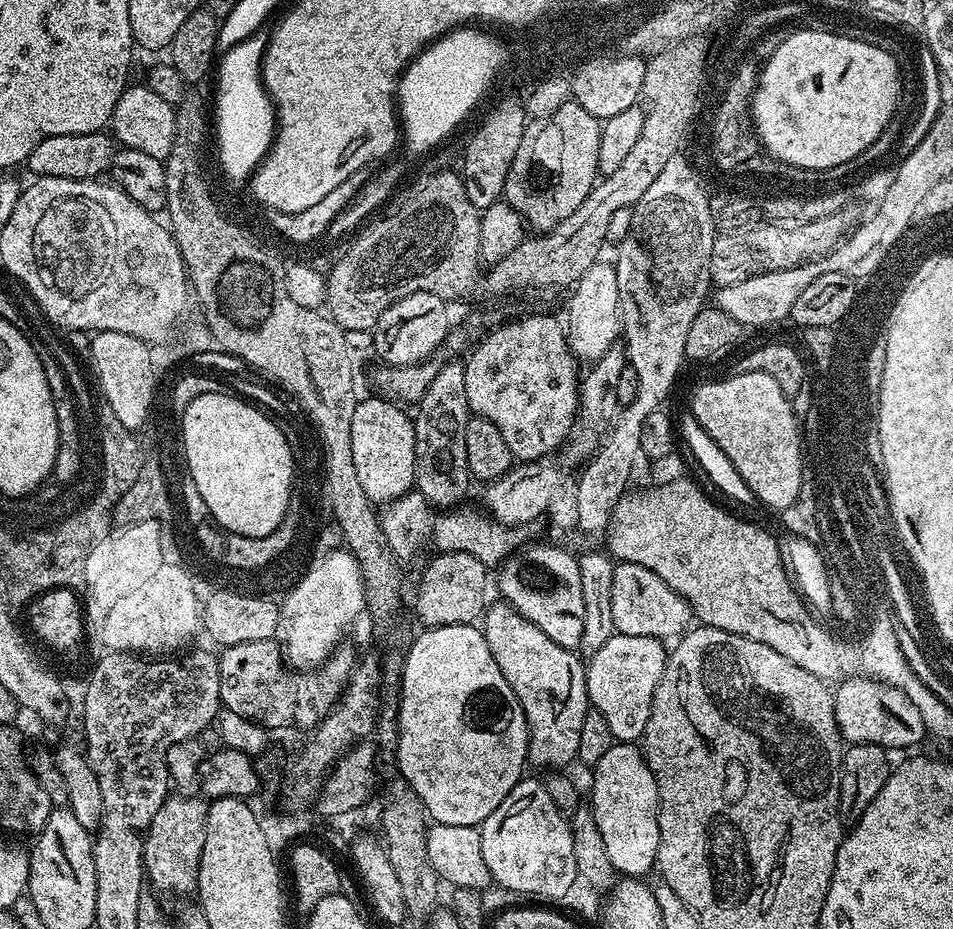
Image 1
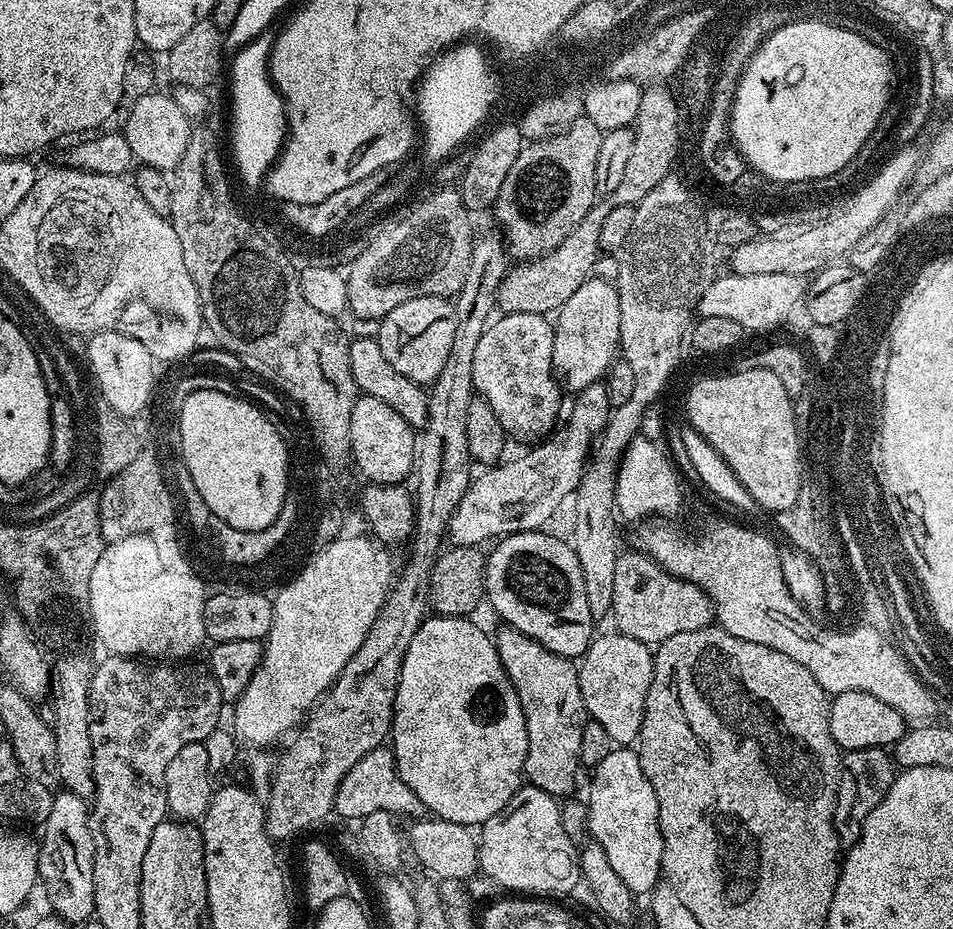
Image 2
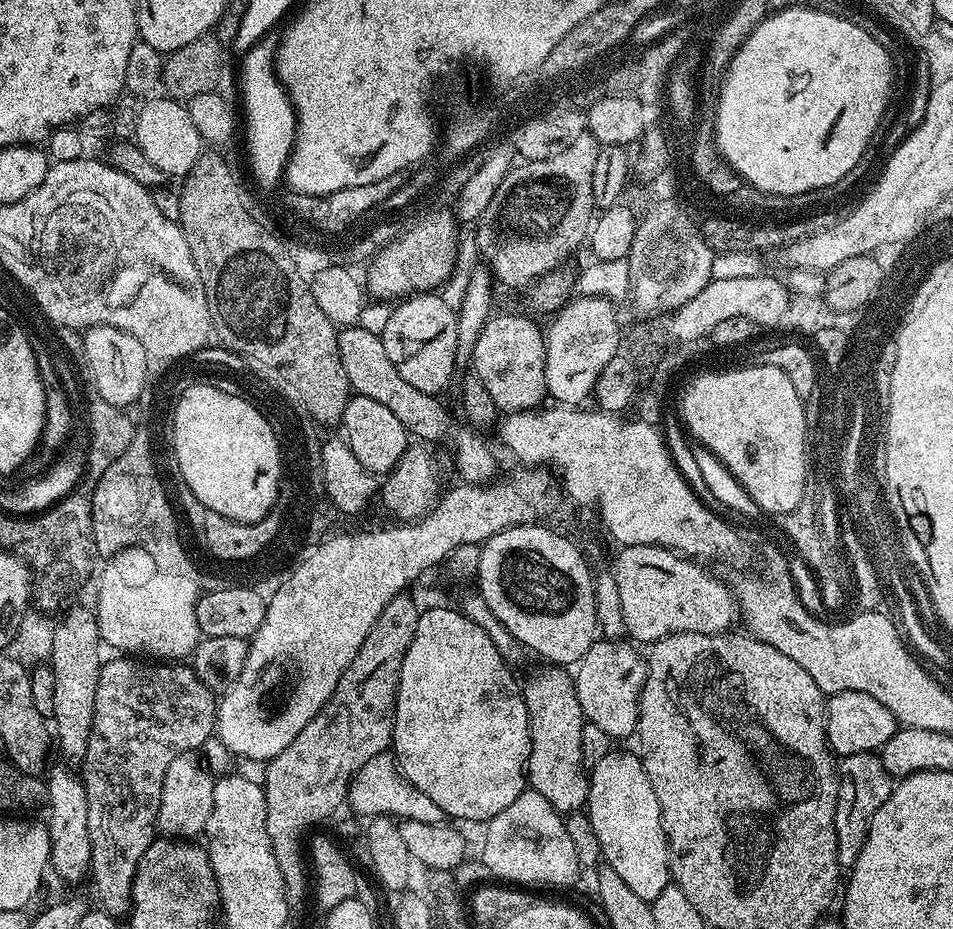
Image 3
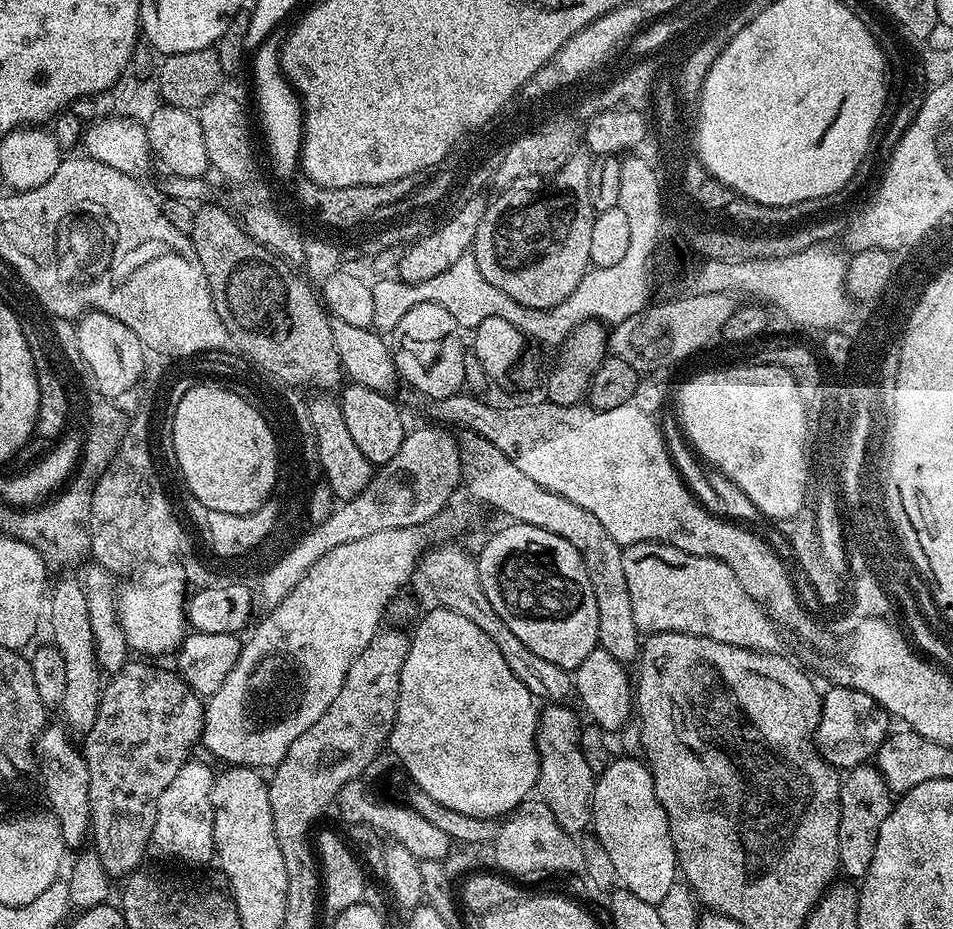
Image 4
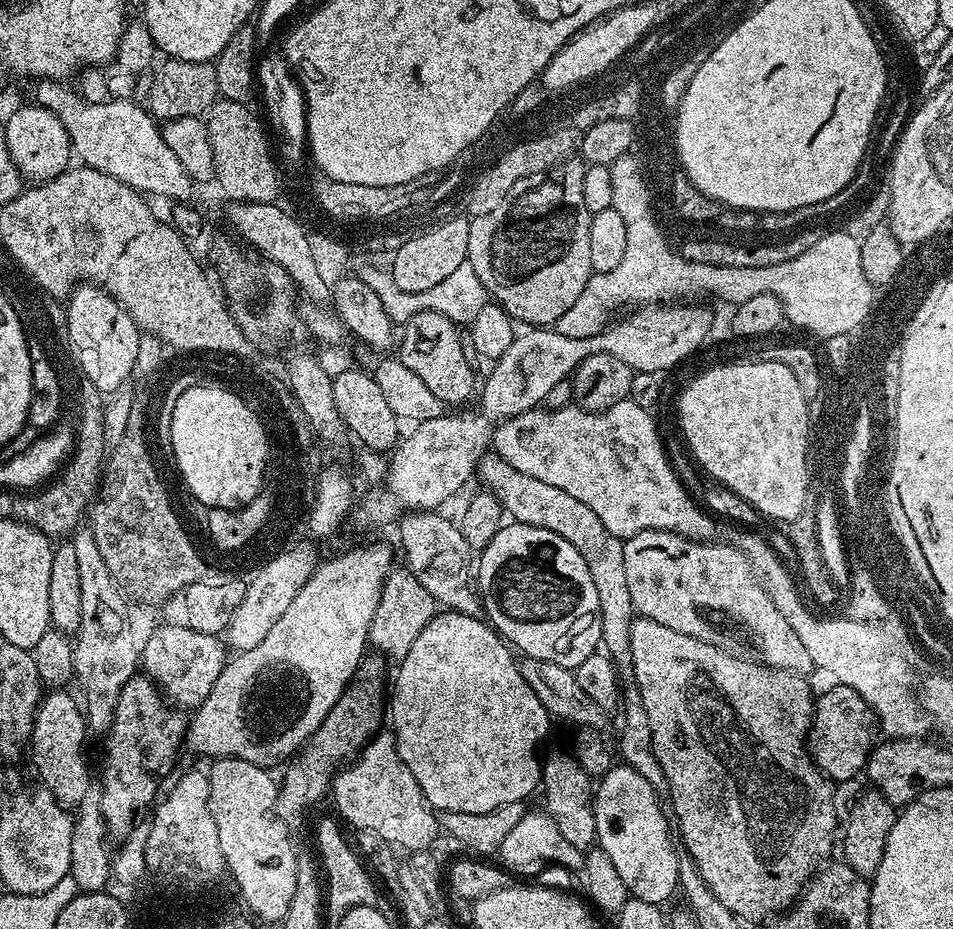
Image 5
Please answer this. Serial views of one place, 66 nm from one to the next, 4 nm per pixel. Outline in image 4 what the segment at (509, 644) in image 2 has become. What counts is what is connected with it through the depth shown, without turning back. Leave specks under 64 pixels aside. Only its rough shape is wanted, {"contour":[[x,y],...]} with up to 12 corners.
{"contour":[[549,703],[536,725],[539,799],[570,834],[592,822],[582,721]]}

